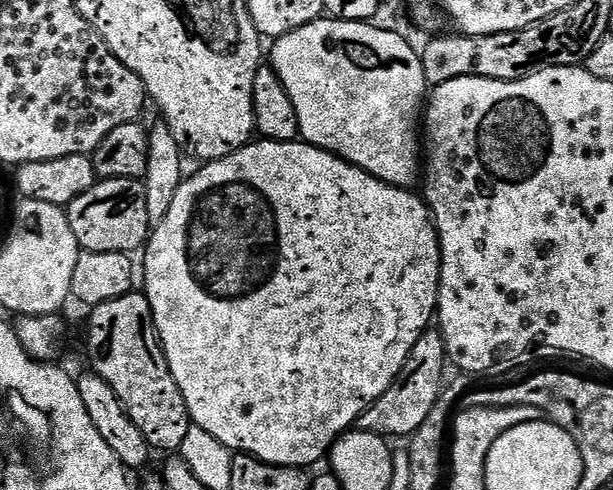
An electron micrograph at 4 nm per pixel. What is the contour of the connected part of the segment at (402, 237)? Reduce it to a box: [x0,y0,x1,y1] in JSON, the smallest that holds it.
[143,139,441,469]

